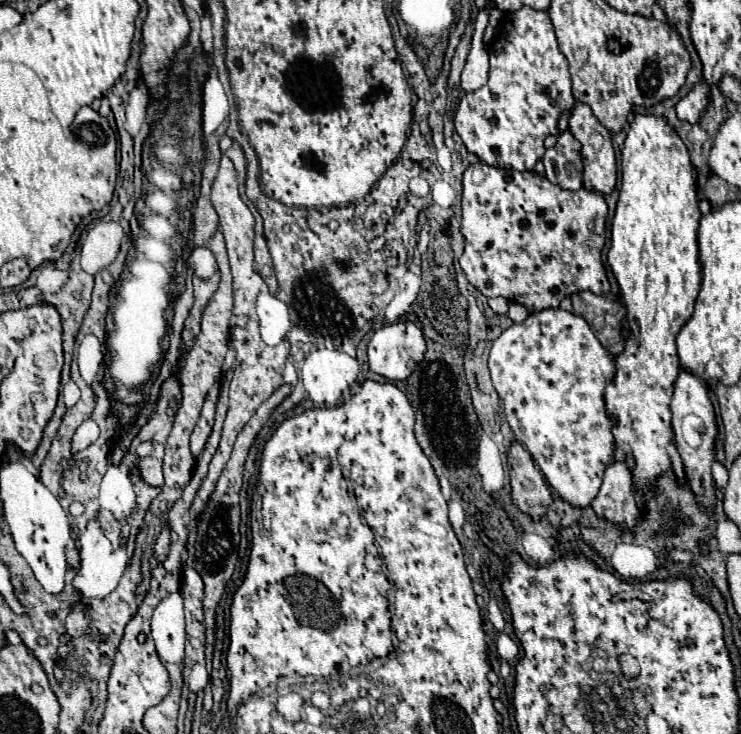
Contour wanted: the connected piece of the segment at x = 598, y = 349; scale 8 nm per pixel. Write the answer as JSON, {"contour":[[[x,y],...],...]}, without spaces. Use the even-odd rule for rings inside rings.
{"contour":[[[555,308],[531,314],[525,322],[503,330],[491,348],[489,370],[493,386],[503,398],[505,418],[515,438],[527,446],[533,460],[543,470],[549,486],[573,508],[591,506],[615,450],[615,440],[611,434],[611,426],[615,422],[605,414],[603,400],[603,390],[615,372],[613,356],[601,346],[581,316]]]}

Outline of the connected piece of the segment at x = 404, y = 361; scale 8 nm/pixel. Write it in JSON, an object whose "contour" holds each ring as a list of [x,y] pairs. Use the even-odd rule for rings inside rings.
{"contour":[[[395,322],[377,330],[367,346],[369,368],[387,380],[405,380],[426,351],[423,332],[413,322]]]}

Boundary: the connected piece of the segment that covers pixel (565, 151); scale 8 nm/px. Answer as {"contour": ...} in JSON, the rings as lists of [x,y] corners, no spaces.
{"contour":[[[561,132],[553,148],[543,156],[545,178],[565,190],[579,190],[583,186],[583,164],[579,160],[579,142],[569,134]]]}

